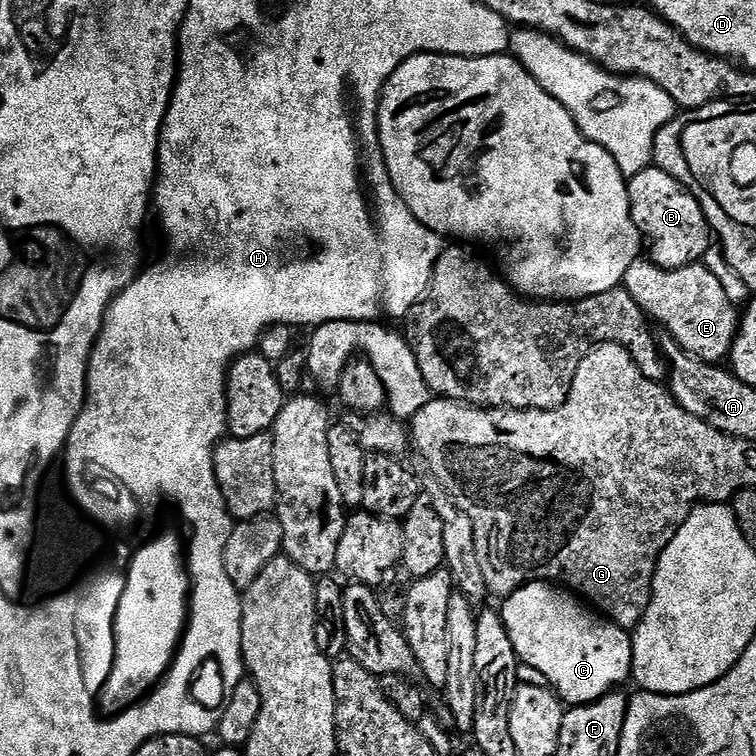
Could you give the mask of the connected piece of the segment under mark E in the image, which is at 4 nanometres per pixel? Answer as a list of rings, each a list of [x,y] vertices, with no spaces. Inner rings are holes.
[[[638,258],[626,270],[623,288],[628,291],[630,298],[638,302],[638,306],[644,311],[645,316],[651,318],[657,325],[668,331],[667,335],[675,340],[686,352],[691,352],[700,360],[720,362],[731,353],[732,344],[736,341],[736,334],[740,326],[740,316],[737,305],[726,298],[726,290],[722,288],[722,282],[718,280],[703,262],[687,264],[681,268],[663,268],[651,258]]]

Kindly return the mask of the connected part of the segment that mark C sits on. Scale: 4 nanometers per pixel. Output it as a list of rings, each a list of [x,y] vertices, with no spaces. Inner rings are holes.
[[[533,582],[530,584],[523,584],[514,594],[503,597],[501,604],[504,605],[499,605],[498,611],[501,618],[504,619],[505,626],[508,627],[508,633],[514,642],[514,650],[516,651],[516,655],[520,658],[520,663],[534,666],[534,670],[546,674],[548,687],[560,697],[565,705],[575,706],[578,704],[589,704],[590,702],[594,702],[598,698],[602,698],[607,692],[619,689],[621,685],[623,685],[620,683],[622,683],[624,679],[627,681],[629,677],[631,677],[632,637],[629,629],[618,626],[613,620],[609,620],[607,616],[601,614],[599,611],[593,610],[579,595],[573,594],[567,587],[557,586],[552,582]]]

